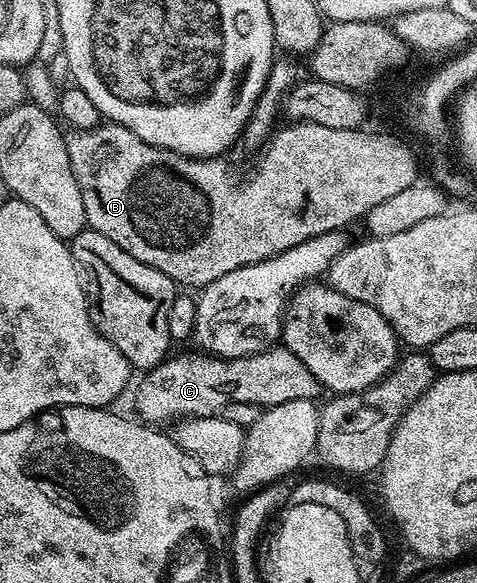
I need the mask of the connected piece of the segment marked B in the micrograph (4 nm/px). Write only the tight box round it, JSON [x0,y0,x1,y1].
[67,120,418,288]

